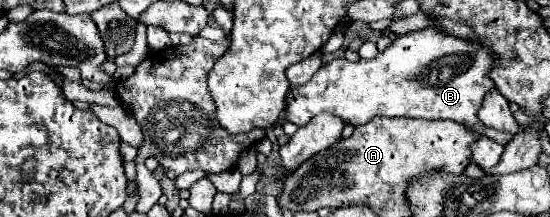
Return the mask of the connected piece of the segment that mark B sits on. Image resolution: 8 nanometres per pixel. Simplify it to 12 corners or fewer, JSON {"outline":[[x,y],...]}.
{"outline":[[428,27],[370,61],[334,59],[290,89],[286,119],[322,111],[478,119],[494,49]]}

